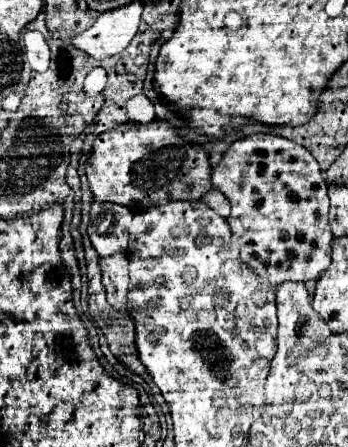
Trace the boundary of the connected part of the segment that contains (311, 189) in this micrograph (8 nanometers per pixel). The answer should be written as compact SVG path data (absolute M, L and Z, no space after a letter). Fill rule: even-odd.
M253 134L233 142L211 176L213 188L223 192L231 202L231 238L241 250L241 258L259 276L265 276L273 288L285 280L307 282L317 280L331 264L331 228L329 228L329 196L323 172L311 152L297 142L271 134Z

